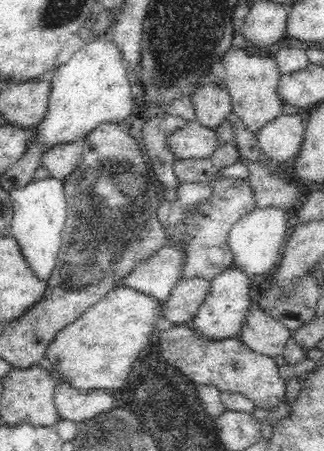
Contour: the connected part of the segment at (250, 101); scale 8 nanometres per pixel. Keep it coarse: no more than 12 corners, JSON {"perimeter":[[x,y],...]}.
{"perimeter":[[223,56],[233,111],[249,131],[282,113],[273,56]]}

